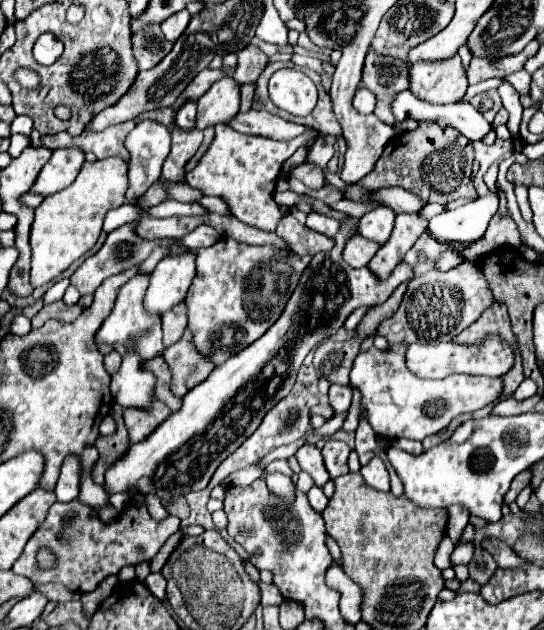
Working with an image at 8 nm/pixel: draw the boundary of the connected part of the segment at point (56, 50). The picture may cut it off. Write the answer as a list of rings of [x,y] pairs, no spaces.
[[[41,34],[35,42],[35,48],[33,48],[33,56],[39,64],[43,66],[49,66],[53,64],[59,56],[63,54],[63,44],[53,36],[53,34]]]

